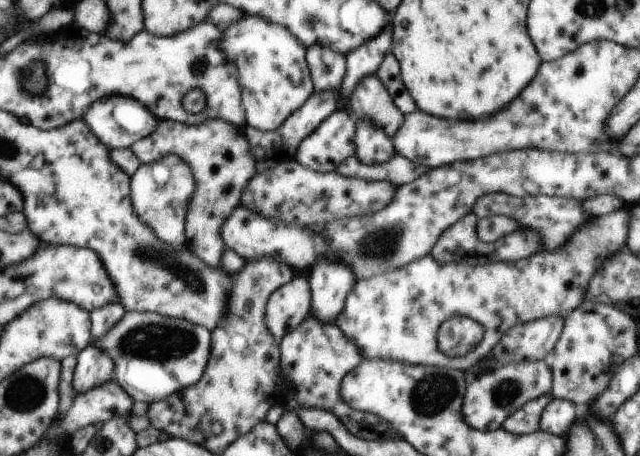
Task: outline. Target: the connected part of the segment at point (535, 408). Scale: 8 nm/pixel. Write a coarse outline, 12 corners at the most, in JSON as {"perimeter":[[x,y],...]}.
{"perimeter":[[552,396],[525,403],[502,428],[513,434],[531,434]]}

